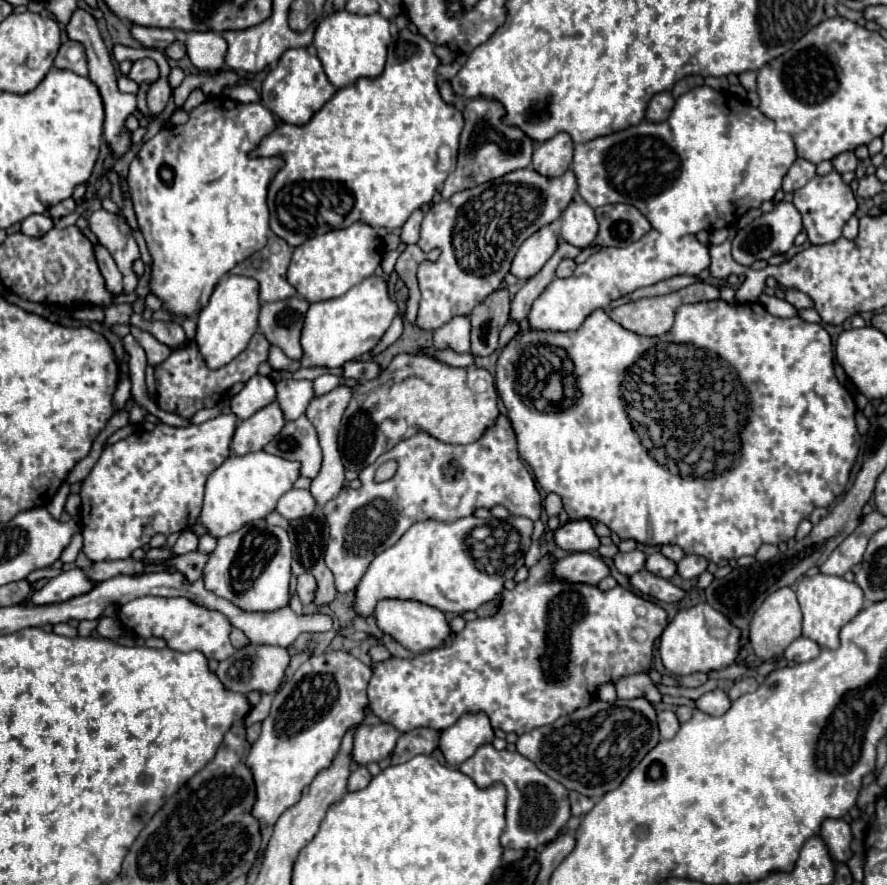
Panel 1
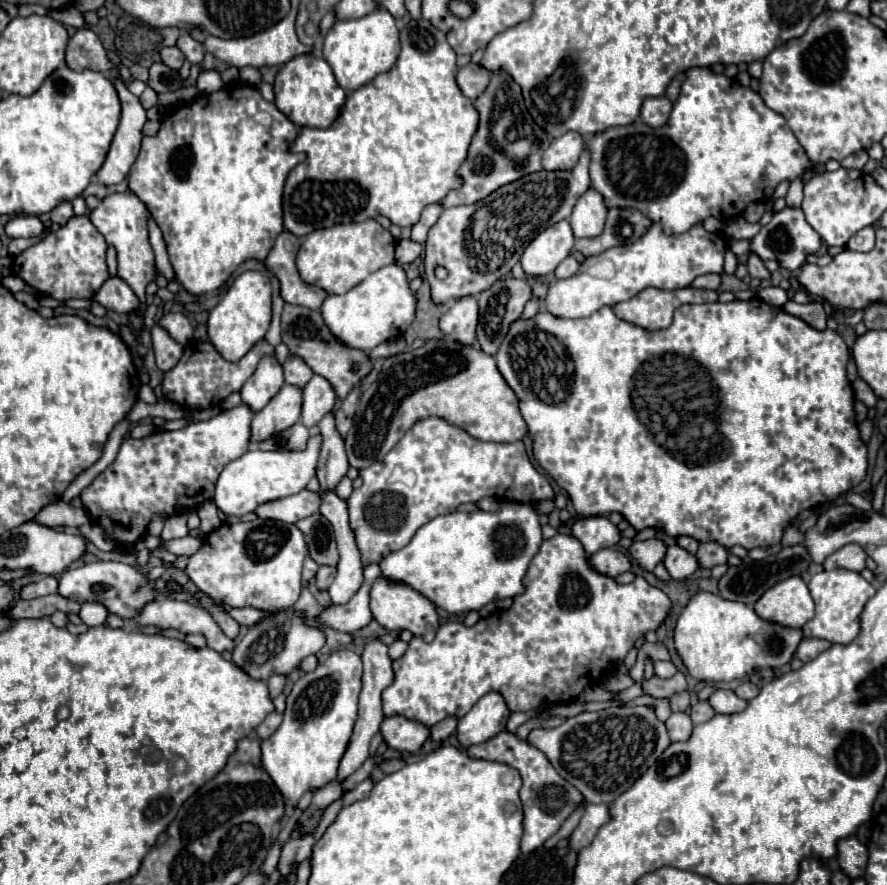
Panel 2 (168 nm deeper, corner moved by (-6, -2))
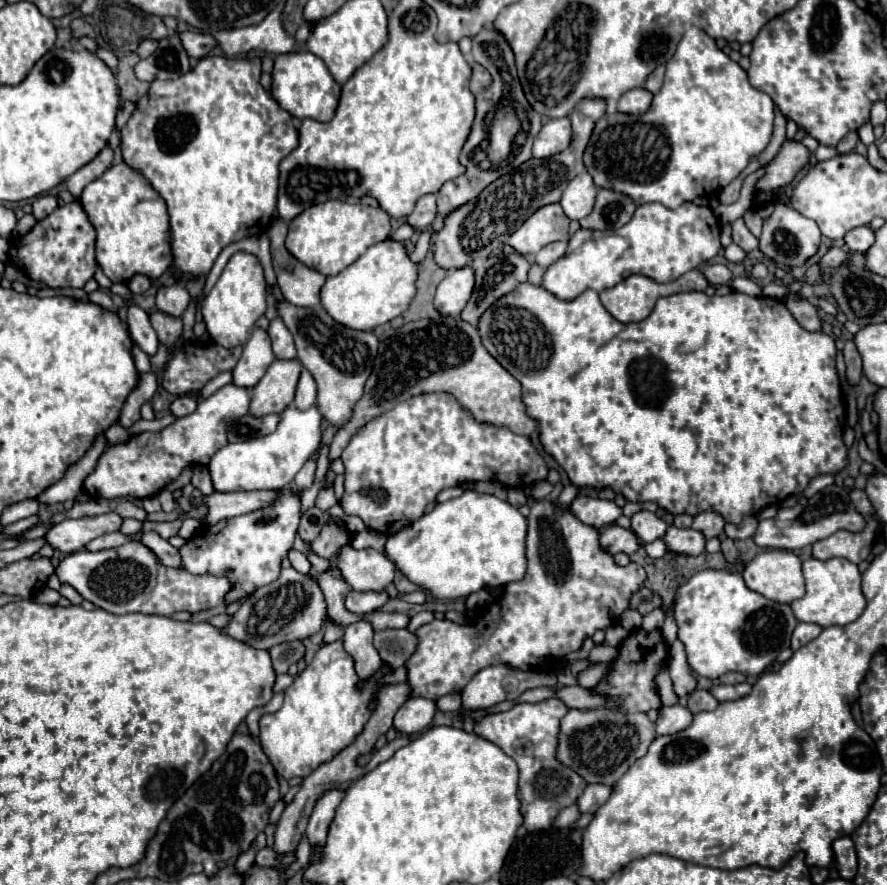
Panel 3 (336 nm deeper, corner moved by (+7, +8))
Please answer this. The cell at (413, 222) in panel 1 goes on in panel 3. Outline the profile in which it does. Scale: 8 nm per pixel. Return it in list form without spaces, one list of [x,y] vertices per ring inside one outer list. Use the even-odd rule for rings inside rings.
[[[424,195],[418,199],[414,211],[406,217],[408,223],[414,229],[424,229],[436,219],[436,197],[434,195]]]

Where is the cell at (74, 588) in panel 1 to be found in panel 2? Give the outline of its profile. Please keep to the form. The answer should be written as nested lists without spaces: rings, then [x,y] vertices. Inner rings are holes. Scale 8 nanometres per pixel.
[[[93,561],[85,563],[77,569],[69,569],[59,577],[59,593],[67,599],[75,599],[77,603],[85,601],[103,601],[109,613],[119,615],[121,619],[131,619],[141,613],[147,603],[154,601],[159,596],[169,597],[171,591],[166,588],[166,580],[160,577],[156,580],[149,579],[139,567],[119,563],[119,561]],[[127,573],[127,583],[125,583]]]

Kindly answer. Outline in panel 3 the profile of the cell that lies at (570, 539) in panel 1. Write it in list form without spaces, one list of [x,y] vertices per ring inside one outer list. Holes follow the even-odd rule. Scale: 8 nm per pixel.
[[[576,497],[570,503],[568,511],[584,525],[592,525],[594,529],[614,525],[616,519],[622,515],[622,509],[616,503],[598,497]]]

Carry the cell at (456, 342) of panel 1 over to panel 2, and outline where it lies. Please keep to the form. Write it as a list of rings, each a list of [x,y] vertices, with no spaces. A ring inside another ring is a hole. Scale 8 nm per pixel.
[[[467,295],[457,299],[449,311],[441,317],[441,331],[457,339],[459,343],[469,343],[473,345],[475,341],[475,327],[479,319],[479,307],[477,307],[477,297]]]

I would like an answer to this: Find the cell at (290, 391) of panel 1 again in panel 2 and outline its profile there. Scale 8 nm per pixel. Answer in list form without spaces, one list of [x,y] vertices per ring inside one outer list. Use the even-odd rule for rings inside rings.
[[[289,355],[285,359],[283,373],[285,373],[285,383],[297,385],[297,387],[305,387],[305,383],[313,377],[313,371],[309,369],[309,365],[297,355]]]

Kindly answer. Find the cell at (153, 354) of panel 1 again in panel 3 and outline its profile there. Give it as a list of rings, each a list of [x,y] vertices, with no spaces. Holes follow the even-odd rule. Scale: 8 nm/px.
[[[156,311],[150,315],[150,323],[156,329],[158,341],[170,351],[182,335],[182,319],[174,319],[174,317],[168,317],[168,315]]]

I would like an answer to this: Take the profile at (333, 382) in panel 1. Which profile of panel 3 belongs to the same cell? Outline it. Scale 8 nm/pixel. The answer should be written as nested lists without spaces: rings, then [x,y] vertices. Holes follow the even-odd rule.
[[[302,369],[292,405],[296,405],[296,409],[310,409],[314,403],[316,403],[316,381],[306,369]]]

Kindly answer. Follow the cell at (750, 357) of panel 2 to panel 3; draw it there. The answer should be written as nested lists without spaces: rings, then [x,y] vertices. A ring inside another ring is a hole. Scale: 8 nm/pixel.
[[[520,283],[512,293],[496,301],[478,323],[482,345],[488,353],[522,385],[522,401],[528,417],[538,421],[538,435],[544,451],[556,459],[556,463],[566,471],[572,485],[584,489],[592,487],[596,491],[610,487],[614,493],[622,495],[626,501],[652,501],[672,515],[700,515],[704,511],[714,511],[724,517],[726,523],[740,525],[746,515],[756,515],[766,505],[782,503],[792,493],[800,493],[818,475],[836,475],[848,465],[848,447],[844,445],[844,399],[840,391],[840,381],[836,375],[836,345],[834,337],[822,331],[806,331],[798,325],[792,313],[786,309],[784,301],[772,297],[750,297],[738,291],[728,295],[708,297],[706,293],[690,291],[676,293],[658,299],[650,317],[638,323],[616,321],[600,303],[596,291],[584,291],[572,301],[560,301],[544,287],[534,287],[530,283]]]

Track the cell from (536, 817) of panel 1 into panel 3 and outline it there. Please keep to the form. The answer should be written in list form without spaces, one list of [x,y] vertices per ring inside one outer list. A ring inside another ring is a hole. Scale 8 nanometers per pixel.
[[[558,697],[540,703],[516,703],[508,711],[484,715],[474,725],[474,733],[486,741],[498,745],[506,755],[510,755],[520,771],[518,799],[520,813],[524,817],[524,827],[528,831],[548,829],[560,809],[576,803],[578,795],[584,791],[586,781],[572,769],[556,761],[556,735],[558,723],[566,715],[568,707]]]

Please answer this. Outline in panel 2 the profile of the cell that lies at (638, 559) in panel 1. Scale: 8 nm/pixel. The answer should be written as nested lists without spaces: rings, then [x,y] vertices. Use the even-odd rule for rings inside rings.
[[[647,539],[647,541],[635,541],[629,547],[629,555],[641,563],[641,567],[645,567],[647,571],[653,571],[657,563],[663,561],[665,557],[665,543],[661,539]]]

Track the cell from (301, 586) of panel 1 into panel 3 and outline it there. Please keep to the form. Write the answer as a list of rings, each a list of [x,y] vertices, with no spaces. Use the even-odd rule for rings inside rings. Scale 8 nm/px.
[[[326,523],[324,529],[322,529],[322,533],[318,535],[318,539],[310,545],[310,549],[312,549],[318,557],[322,557],[322,559],[330,559],[330,557],[336,553],[336,549],[338,549],[340,545],[346,545],[348,541],[350,541],[350,539],[348,539],[348,535],[346,535],[342,529]]]

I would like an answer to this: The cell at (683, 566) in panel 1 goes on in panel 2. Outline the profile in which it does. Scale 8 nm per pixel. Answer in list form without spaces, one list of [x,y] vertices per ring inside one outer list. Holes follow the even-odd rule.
[[[717,541],[701,543],[699,545],[699,551],[697,551],[697,557],[699,557],[701,567],[707,567],[707,569],[711,569],[713,565],[727,563],[727,555],[729,555],[729,551],[723,545],[719,545]]]

